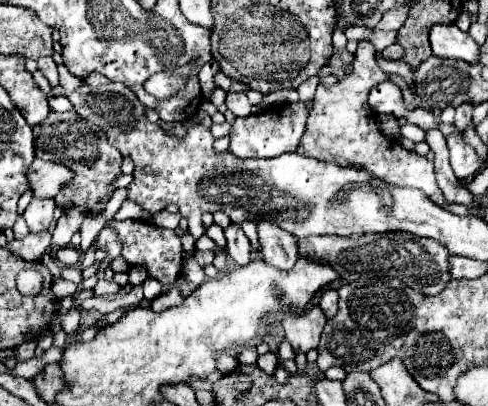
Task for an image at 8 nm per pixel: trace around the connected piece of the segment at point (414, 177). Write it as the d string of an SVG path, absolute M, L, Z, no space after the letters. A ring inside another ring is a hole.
M361 41L353 59L353 73L337 79L337 83L331 87L323 87L323 85L317 87L317 93L313 99L315 105L309 113L307 131L303 133L303 139L299 141L297 153L305 157L315 157L319 161L333 161L339 165L355 165L355 167L367 169L375 177L379 177L383 183L421 189L439 207L451 209L457 215L471 215L465 207L447 205L435 181L433 161L427 161L421 155L403 149L399 141L393 141L379 131L377 117L373 115L367 103L367 95L373 85L383 83L387 79L389 75L375 61L373 45L367 41Z

